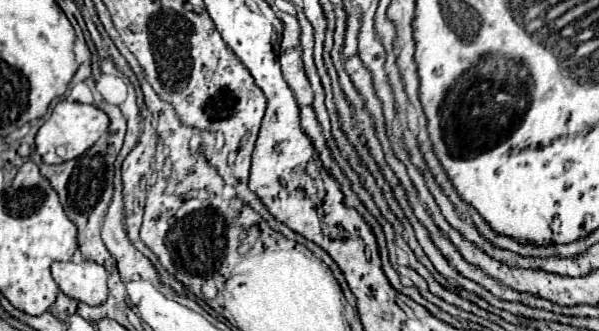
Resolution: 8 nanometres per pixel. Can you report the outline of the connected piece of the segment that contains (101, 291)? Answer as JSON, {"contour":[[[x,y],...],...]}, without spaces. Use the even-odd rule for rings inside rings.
{"contour":[[[55,261],[51,265],[51,273],[59,285],[59,289],[87,305],[101,305],[107,299],[107,271],[103,265],[95,261]]]}

